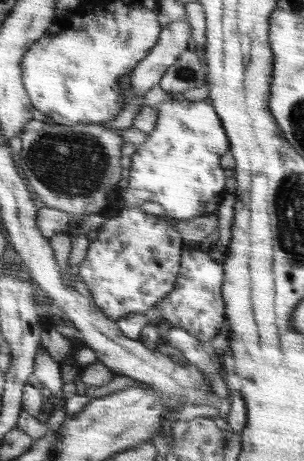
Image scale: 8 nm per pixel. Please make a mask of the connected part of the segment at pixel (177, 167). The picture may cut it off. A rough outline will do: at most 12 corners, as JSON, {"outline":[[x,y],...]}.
{"outline":[[212,104],[158,105],[117,208],[216,216],[228,136]]}

